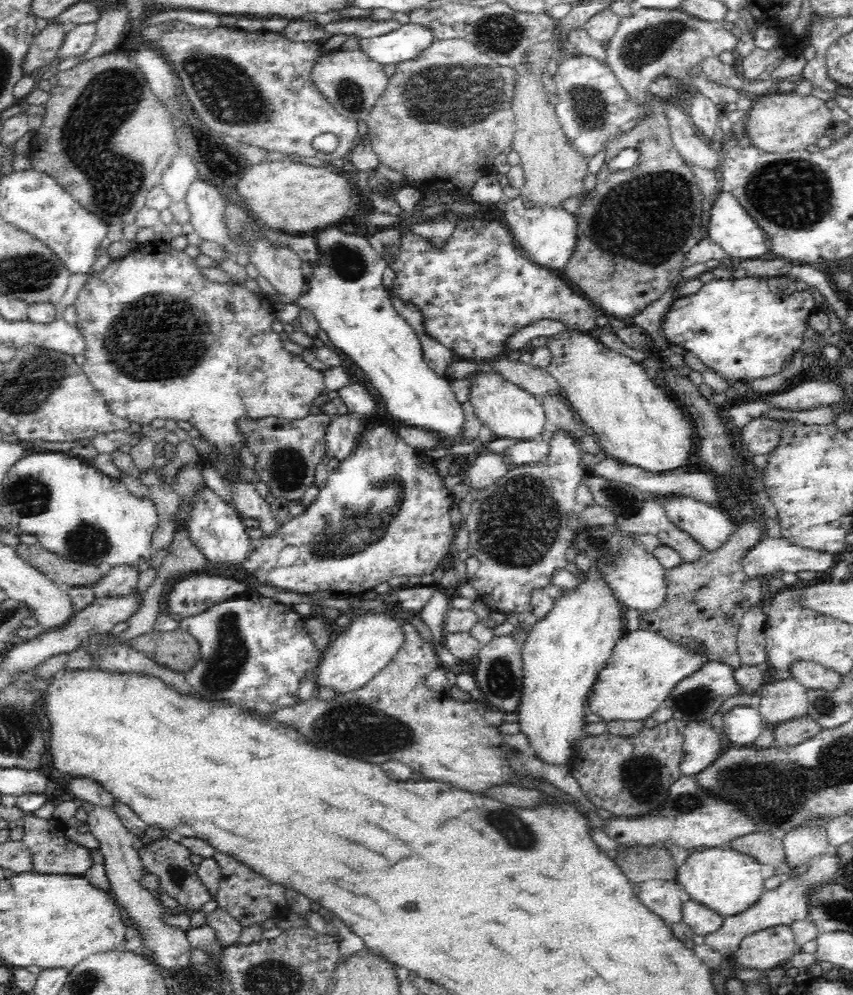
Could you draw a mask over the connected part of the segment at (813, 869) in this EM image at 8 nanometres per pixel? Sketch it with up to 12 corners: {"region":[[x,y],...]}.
{"region":[[822,854],[802,878],[780,884],[706,946],[732,956],[754,932],[806,918],[808,884],[834,878],[836,856]]}

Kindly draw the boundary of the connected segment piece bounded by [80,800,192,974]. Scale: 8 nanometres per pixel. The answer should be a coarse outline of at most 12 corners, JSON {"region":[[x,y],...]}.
{"region":[[82,802],[118,902],[140,922],[162,972],[186,972],[188,934],[162,924],[140,886],[136,836],[108,804]]}

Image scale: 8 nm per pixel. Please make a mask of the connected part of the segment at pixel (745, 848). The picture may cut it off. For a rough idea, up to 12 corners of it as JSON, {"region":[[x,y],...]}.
{"region":[[770,832],[738,836],[728,848],[756,858],[762,866],[786,860],[782,840]]}

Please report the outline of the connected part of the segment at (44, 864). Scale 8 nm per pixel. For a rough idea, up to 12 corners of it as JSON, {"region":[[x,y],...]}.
{"region":[[22,812],[34,874],[84,876],[92,850],[66,824]]}

